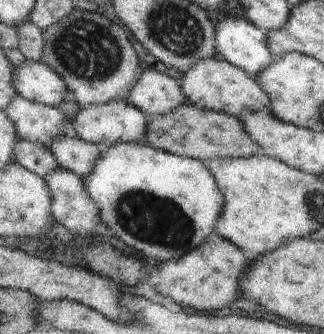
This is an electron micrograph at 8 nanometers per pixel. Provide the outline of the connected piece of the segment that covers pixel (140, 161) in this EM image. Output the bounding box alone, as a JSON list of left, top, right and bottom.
[83,143,222,261]

